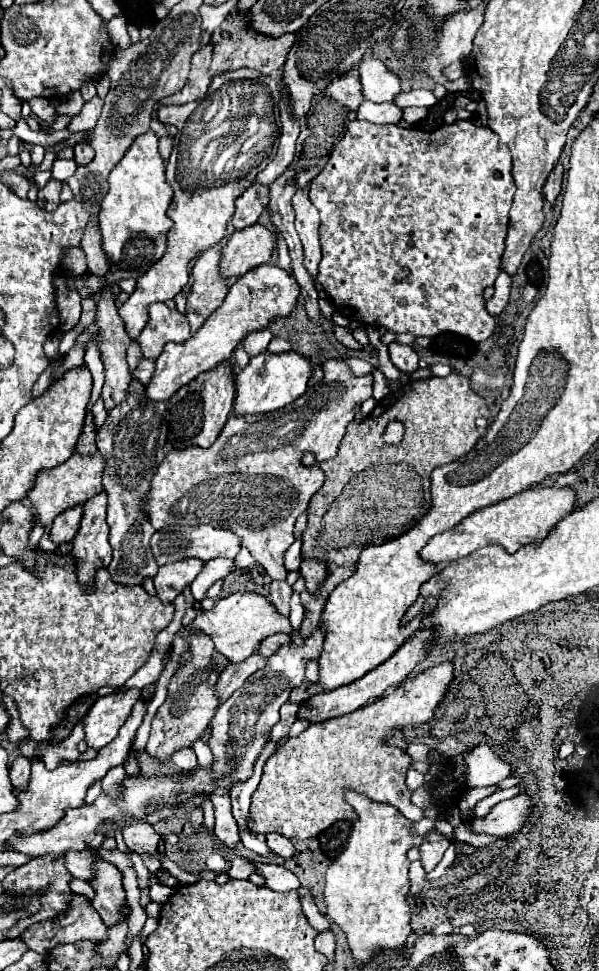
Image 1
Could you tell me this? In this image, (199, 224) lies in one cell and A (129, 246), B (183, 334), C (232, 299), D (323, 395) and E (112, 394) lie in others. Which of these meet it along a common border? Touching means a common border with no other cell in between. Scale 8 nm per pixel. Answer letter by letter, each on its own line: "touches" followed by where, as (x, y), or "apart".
A: touches (167, 215)
B: touches (148, 317)
C: apart
D: apart
E: touches (124, 324)

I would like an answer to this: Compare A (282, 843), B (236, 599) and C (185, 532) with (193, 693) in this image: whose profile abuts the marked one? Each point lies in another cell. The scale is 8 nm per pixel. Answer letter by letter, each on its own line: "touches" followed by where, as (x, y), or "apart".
A: apart
B: touches (204, 634)
C: apart

